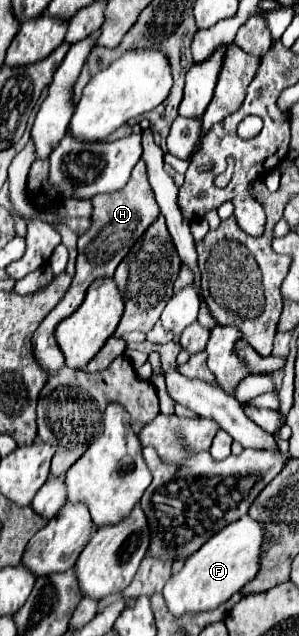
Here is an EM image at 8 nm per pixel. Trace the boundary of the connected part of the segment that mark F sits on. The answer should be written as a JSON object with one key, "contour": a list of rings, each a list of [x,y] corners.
{"contour":[[[242,516],[240,520],[222,528],[184,562],[180,572],[168,578],[162,590],[168,612],[176,618],[182,618],[184,614],[198,614],[224,604],[232,594],[236,594],[244,584],[248,584],[252,576],[256,576],[260,562],[260,546],[262,528],[250,516]]]}

